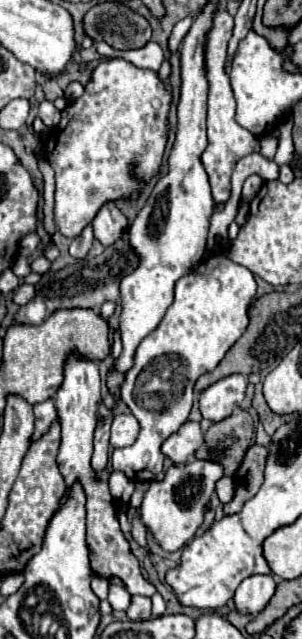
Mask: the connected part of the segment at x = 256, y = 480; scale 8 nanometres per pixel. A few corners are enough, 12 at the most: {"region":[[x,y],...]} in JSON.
{"region":[[252,444],[236,470],[234,498],[224,514],[238,514],[264,482],[268,446]]}

